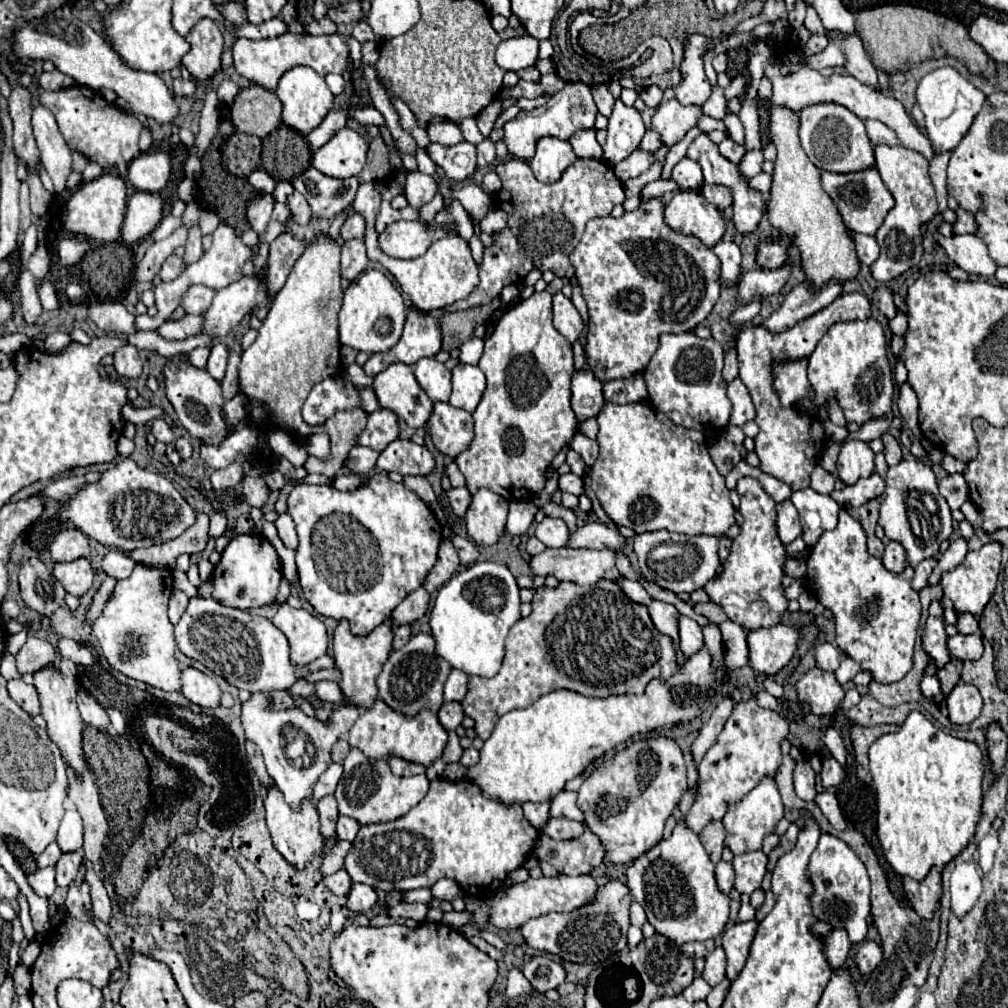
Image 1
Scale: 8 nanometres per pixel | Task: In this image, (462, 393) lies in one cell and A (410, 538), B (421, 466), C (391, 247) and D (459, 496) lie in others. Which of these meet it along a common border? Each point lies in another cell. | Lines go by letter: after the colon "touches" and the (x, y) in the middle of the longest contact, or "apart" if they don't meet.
A: apart
B: apart
C: apart
D: apart

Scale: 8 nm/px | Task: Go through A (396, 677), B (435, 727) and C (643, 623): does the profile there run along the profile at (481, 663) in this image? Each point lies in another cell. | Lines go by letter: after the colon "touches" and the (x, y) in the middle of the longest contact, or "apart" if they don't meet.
A: touches (440, 655)
B: apart
C: touches (503, 656)

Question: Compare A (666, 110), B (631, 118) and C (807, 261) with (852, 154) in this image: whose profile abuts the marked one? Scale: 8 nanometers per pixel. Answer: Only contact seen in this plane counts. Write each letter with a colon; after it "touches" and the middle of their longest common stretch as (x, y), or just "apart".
A: apart
B: apart
C: touches (803, 148)

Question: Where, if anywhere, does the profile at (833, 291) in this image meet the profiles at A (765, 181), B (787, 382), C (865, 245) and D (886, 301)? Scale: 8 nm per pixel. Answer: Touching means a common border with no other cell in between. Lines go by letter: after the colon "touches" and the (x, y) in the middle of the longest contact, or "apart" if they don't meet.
A: apart
B: apart
C: apart
D: apart

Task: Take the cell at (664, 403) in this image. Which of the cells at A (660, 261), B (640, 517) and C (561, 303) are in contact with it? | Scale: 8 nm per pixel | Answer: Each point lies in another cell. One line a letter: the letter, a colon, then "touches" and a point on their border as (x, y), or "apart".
A: touches (658, 344)
B: touches (676, 423)
C: apart

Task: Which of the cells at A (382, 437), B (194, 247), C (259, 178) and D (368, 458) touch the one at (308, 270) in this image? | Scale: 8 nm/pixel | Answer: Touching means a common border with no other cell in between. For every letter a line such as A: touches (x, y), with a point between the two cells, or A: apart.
A: touches (365, 424)
B: apart
C: apart
D: touches (346, 457)

